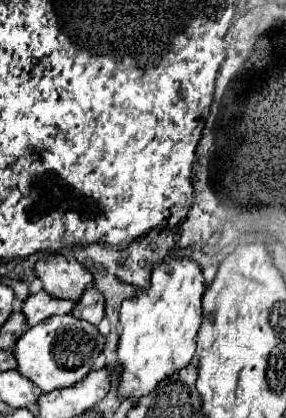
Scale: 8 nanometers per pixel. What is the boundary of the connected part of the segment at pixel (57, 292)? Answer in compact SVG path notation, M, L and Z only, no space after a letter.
M51 253L35 263L35 275L43 281L43 289L57 299L79 301L81 293L93 281L91 273L73 257Z

